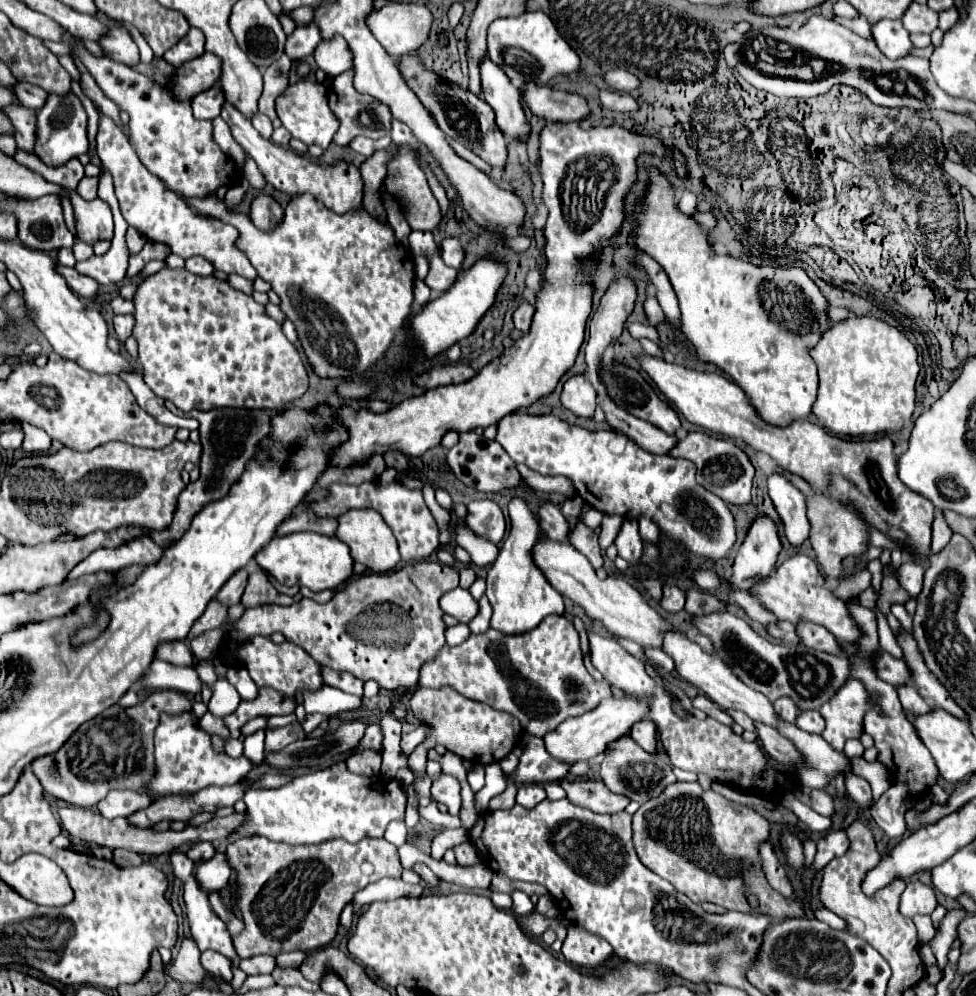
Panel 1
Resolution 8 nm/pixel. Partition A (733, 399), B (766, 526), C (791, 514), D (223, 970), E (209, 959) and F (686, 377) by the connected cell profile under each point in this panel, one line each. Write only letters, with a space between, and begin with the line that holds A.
A F
B
C
D E

